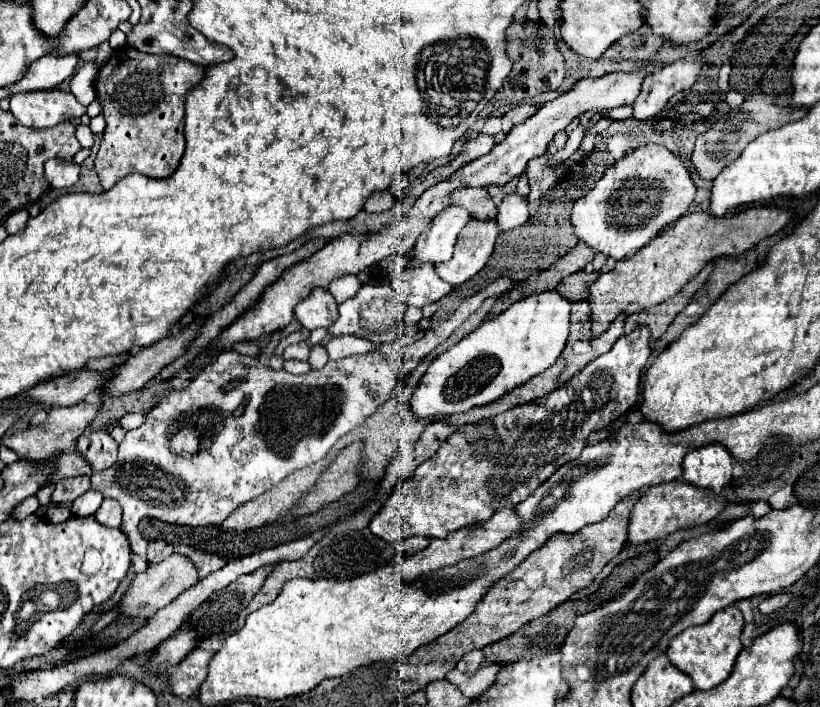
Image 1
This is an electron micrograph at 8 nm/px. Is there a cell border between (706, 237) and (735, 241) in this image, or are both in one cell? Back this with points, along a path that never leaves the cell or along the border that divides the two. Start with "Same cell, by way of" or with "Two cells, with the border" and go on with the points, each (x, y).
Same cell, by way of (722, 239)

